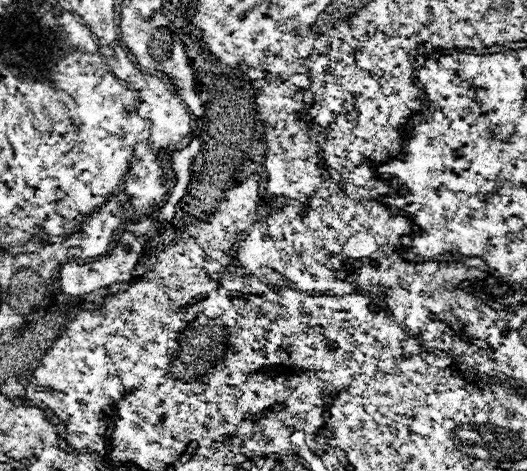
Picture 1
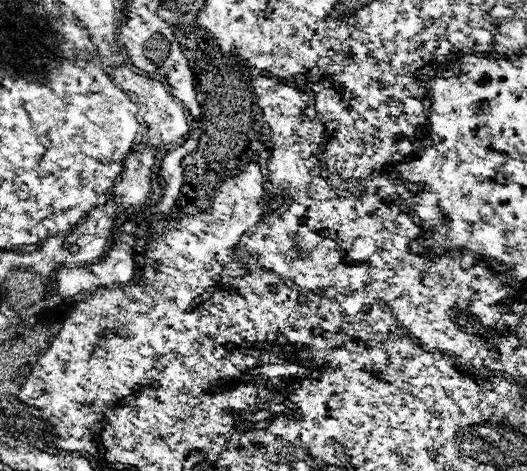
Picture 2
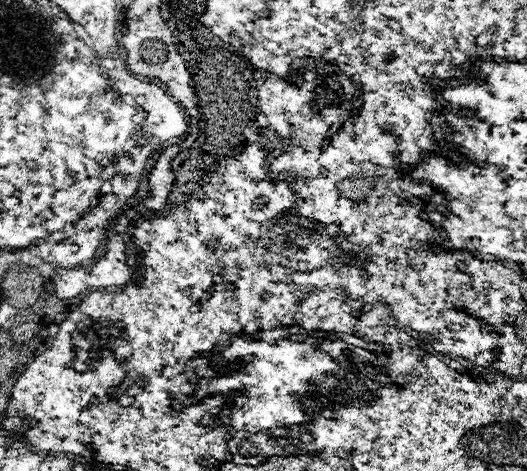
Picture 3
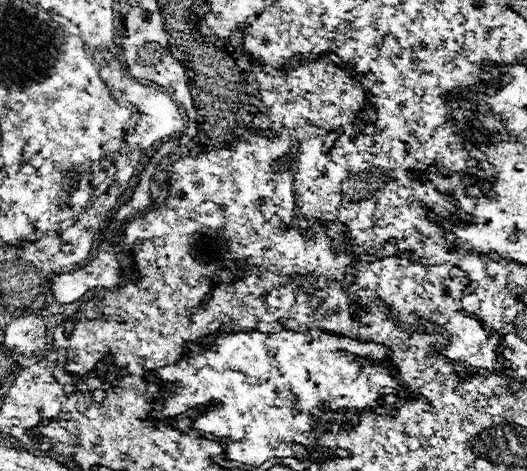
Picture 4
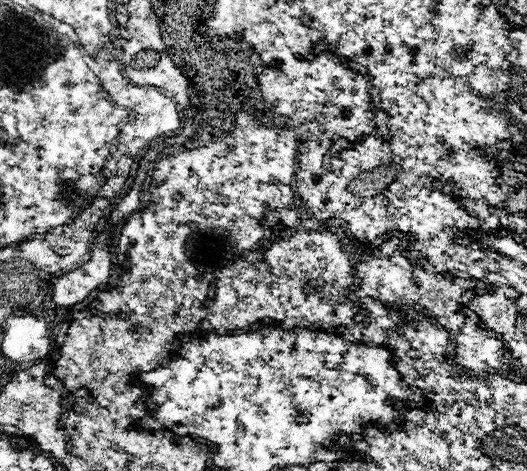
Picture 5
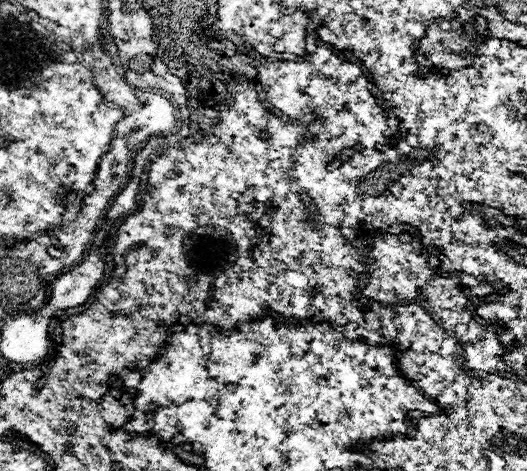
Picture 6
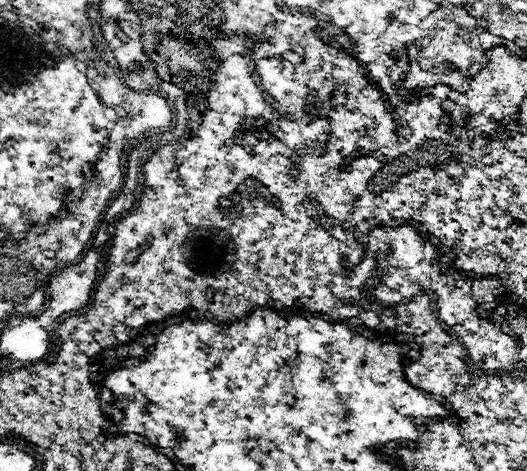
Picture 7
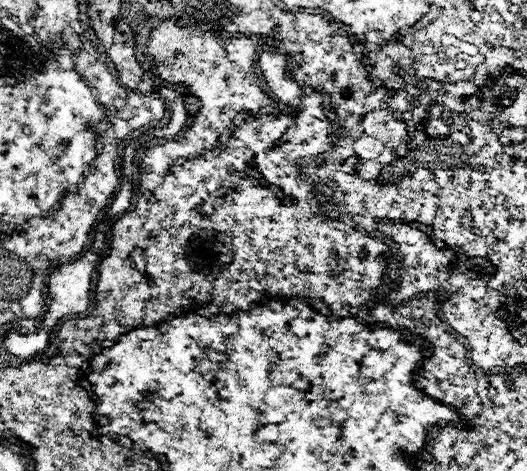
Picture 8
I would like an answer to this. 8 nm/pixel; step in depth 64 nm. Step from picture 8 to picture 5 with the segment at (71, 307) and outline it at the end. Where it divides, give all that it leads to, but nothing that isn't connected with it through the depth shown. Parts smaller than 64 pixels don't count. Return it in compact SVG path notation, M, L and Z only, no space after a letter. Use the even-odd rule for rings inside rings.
M94 246L92 256L84 266L50 281L54 303L66 308L82 302L94 288L108 282L110 266L109 249Z

